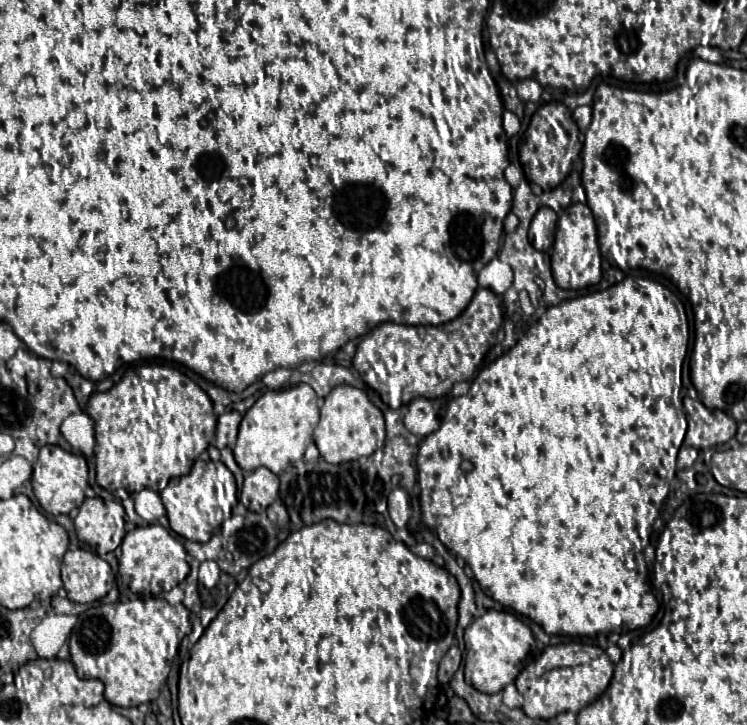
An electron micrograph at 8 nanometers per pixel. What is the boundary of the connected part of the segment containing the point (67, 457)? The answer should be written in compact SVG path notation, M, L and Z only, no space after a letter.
M48 446L40 450L38 460L34 462L32 472L32 490L40 506L48 514L68 514L72 508L78 508L84 502L84 490L88 486L88 466L82 454L72 454L60 446Z

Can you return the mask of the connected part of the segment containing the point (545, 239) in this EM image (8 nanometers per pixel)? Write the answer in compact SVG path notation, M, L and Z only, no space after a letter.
M540 208L530 224L530 240L532 246L540 252L548 252L552 248L554 232L556 232L556 212L552 208Z

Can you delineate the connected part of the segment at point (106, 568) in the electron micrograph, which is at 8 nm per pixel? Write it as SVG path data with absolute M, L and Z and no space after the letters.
M72 548L64 554L61 579L67 597L80 604L90 604L106 596L112 588L112 583L108 582L116 586L110 564L82 548Z

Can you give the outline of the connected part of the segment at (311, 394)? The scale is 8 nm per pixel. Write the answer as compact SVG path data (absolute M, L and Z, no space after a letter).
M308 384L268 390L266 394L262 394L240 422L238 442L234 448L236 464L246 472L256 470L260 466L272 470L274 474L288 470L304 456L306 446L312 442L312 434L320 418L316 402L316 392Z

